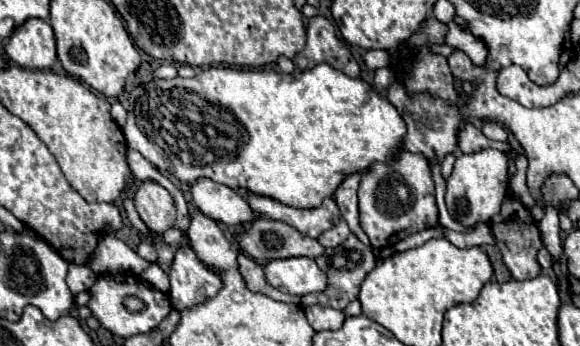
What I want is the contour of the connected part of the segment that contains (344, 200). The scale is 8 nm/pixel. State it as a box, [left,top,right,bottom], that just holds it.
[334,175,368,243]

